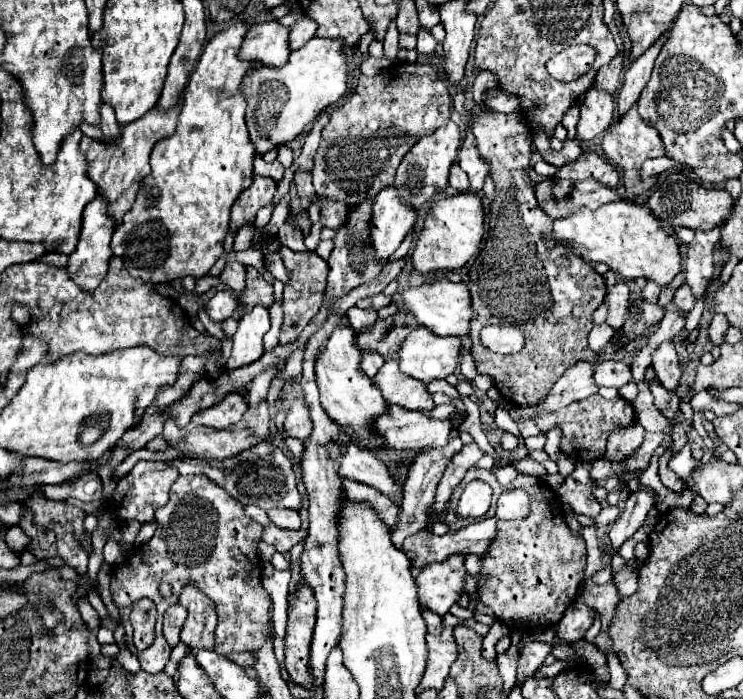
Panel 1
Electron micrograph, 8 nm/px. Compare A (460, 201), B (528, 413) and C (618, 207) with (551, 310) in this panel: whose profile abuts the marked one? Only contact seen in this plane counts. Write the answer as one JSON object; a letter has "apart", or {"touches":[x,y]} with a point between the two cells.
{"A":{"touches":[483,233]},"B":{"touches":[553,384]},"C":{"touches":[568,246]}}

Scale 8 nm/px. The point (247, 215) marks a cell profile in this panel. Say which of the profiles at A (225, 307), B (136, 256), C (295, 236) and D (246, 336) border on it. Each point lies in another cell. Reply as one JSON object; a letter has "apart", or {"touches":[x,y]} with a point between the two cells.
{"A":"apart","B":{"touches":[235,200]},"C":"apart","D":"apart"}

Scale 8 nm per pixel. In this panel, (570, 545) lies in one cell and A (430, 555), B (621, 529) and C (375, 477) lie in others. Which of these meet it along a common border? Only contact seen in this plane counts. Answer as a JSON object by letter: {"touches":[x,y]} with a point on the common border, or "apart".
{"A":{"touches":[492,538]},"B":"apart","C":"apart"}

